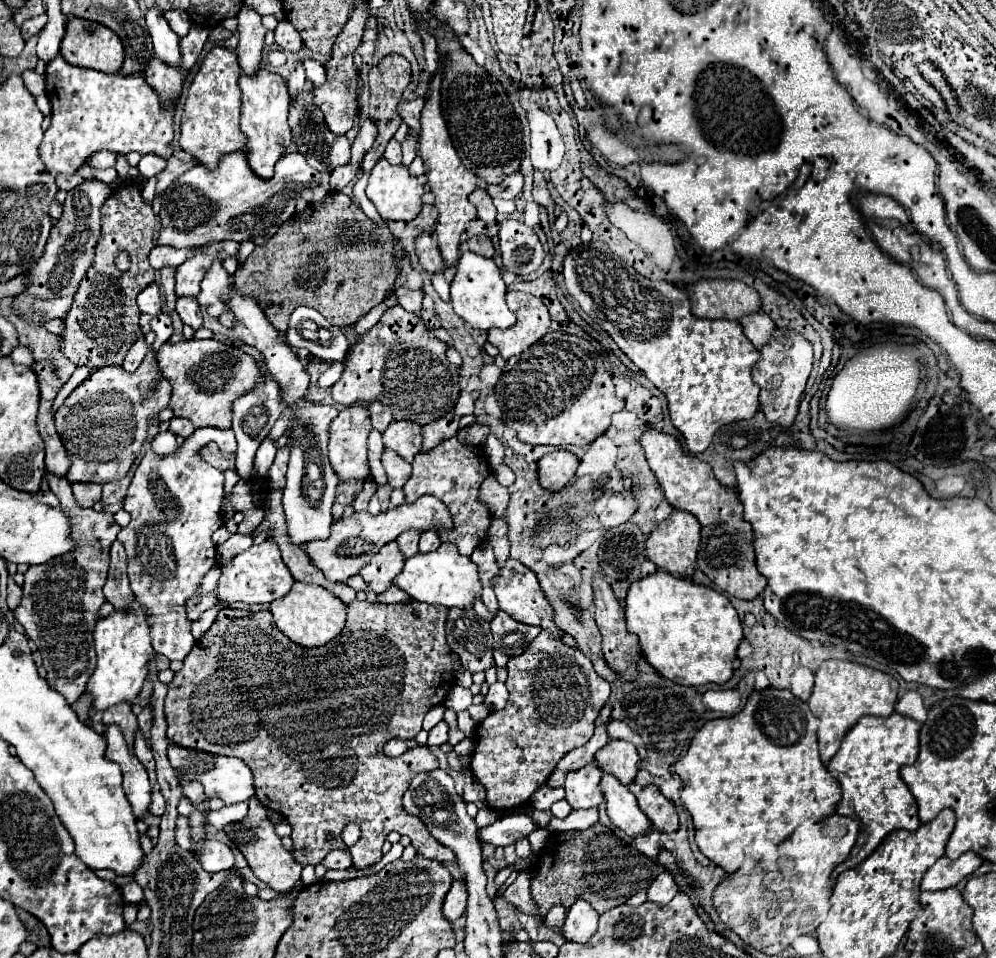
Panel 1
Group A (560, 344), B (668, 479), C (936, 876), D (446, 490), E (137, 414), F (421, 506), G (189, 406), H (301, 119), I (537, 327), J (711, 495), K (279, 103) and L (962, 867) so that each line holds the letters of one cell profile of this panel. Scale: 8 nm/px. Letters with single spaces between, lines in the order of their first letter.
A
B J
C L
D
E
F
G
H
I
K

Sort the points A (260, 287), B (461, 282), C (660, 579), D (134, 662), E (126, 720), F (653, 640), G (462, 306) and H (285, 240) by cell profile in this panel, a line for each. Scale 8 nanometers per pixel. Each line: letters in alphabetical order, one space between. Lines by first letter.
A H
B G
C F
D
E

